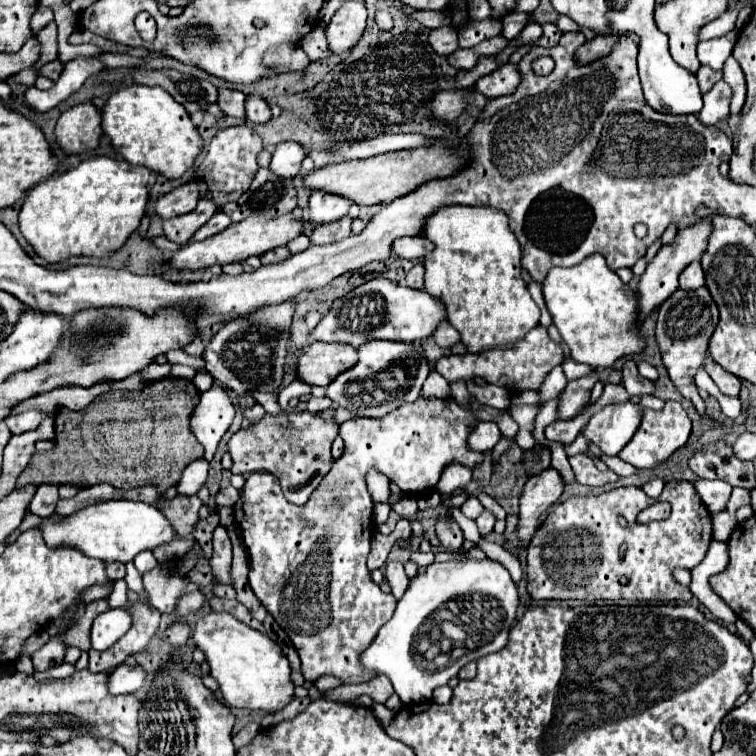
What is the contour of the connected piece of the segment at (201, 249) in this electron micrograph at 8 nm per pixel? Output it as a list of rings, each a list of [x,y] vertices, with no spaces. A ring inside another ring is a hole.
[[[282,215],[282,217],[248,217],[240,223],[230,225],[228,229],[220,231],[220,235],[208,237],[204,241],[192,241],[184,247],[180,247],[178,251],[174,251],[170,265],[174,269],[188,269],[188,271],[196,271],[196,269],[208,269],[212,265],[228,265],[228,263],[240,263],[246,261],[250,255],[262,255],[274,247],[286,245],[290,239],[294,239],[296,235],[302,233],[302,219],[294,219],[294,215]]]

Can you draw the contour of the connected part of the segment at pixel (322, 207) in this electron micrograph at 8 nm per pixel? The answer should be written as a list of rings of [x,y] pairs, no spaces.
[[[314,191],[308,203],[308,213],[310,213],[308,223],[312,227],[328,225],[336,219],[342,219],[348,213],[348,207],[350,207],[350,201],[344,197],[328,195],[324,191]]]

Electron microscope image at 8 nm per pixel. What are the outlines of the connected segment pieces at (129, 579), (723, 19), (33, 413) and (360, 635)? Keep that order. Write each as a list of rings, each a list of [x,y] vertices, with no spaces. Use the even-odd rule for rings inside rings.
[[[128,563],[126,565],[126,583],[128,583],[128,589],[130,591],[134,591],[134,593],[138,593],[140,595],[140,599],[144,601],[144,605],[150,605],[148,603],[148,593],[144,591],[144,585],[142,585],[142,579],[140,579],[140,575],[138,575],[138,571],[134,569],[134,565],[132,563]]]
[[[742,3],[736,5],[736,11],[730,11],[730,13],[724,13],[720,15],[716,21],[710,21],[708,25],[704,25],[698,33],[698,39],[700,41],[706,41],[706,39],[714,39],[714,37],[722,37],[728,33],[728,29],[734,29],[734,21],[736,21],[736,13],[738,9],[742,7]]]
[[[30,409],[30,411],[24,411],[20,415],[10,415],[8,419],[4,419],[4,423],[10,427],[10,431],[14,435],[20,435],[20,433],[26,433],[26,431],[34,431],[46,417],[54,417],[54,413]]]
[[[420,397],[414,403],[398,407],[398,411],[388,413],[382,419],[350,419],[340,425],[338,435],[344,439],[344,453],[332,463],[332,469],[316,491],[310,495],[308,503],[292,505],[284,499],[280,483],[270,473],[250,473],[244,487],[240,489],[240,499],[234,505],[234,521],[244,537],[248,551],[250,573],[248,581],[260,603],[278,621],[278,625],[288,633],[294,643],[300,661],[302,675],[308,683],[314,683],[322,675],[334,675],[342,683],[362,683],[368,681],[368,673],[360,669],[358,655],[374,641],[378,629],[392,617],[396,609],[396,599],[372,581],[366,567],[366,557],[372,539],[372,511],[374,501],[366,485],[366,473],[374,467],[384,473],[392,483],[396,483],[404,495],[422,499],[436,491],[442,471],[450,463],[460,463],[468,469],[476,469],[482,463],[482,453],[468,447],[468,435],[480,423],[478,411],[484,405],[470,397],[470,405],[464,407],[456,399],[434,399]]]

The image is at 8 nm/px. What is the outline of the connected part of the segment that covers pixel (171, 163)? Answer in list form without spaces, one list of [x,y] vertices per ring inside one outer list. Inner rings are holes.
[[[138,83],[124,85],[106,99],[100,113],[102,113],[102,131],[110,137],[112,147],[130,165],[144,165],[150,171],[158,171],[168,179],[178,179],[202,151],[202,139],[198,135],[198,129],[192,125],[188,111],[178,101],[174,101],[162,87],[148,87]]]

